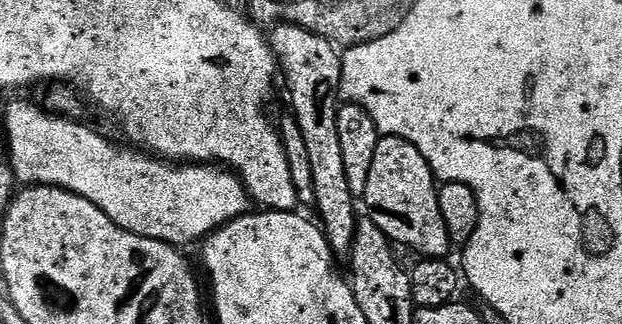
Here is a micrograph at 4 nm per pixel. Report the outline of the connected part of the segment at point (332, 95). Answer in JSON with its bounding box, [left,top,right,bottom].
[270,23,358,254]

